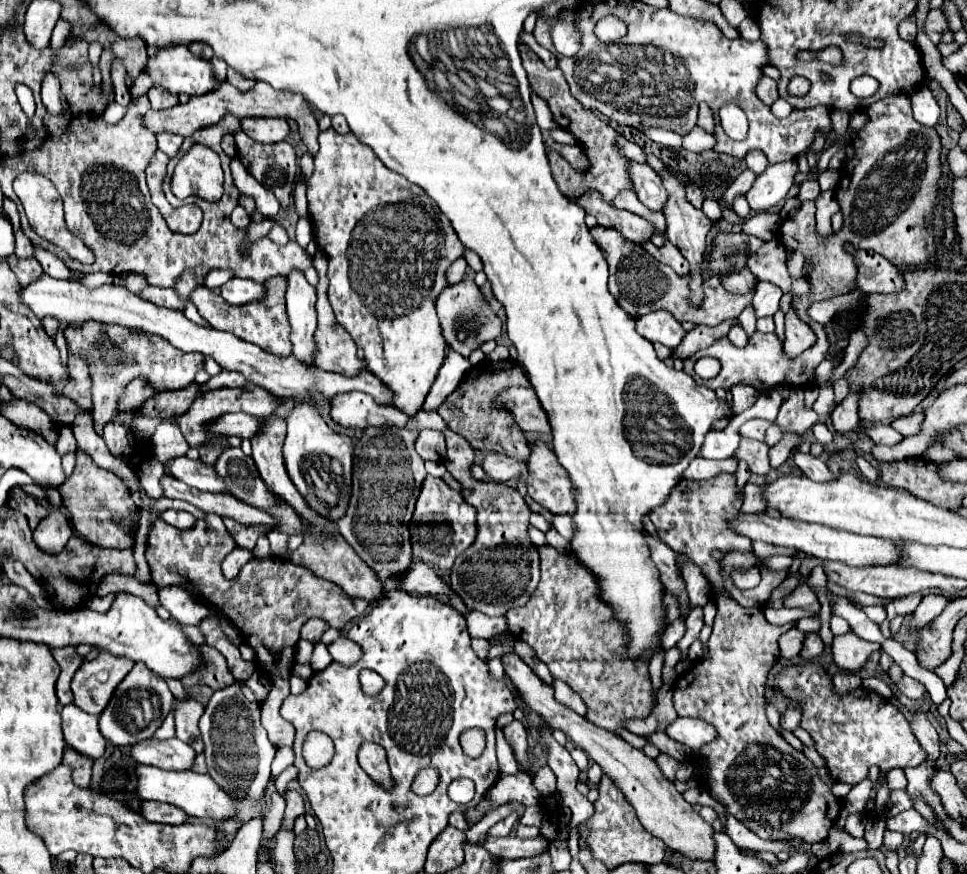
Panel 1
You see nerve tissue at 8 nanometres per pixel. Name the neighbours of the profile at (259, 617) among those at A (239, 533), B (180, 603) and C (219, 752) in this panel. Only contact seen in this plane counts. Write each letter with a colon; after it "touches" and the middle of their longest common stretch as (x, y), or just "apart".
A: touches (229, 532)
B: touches (184, 589)
C: touches (265, 729)

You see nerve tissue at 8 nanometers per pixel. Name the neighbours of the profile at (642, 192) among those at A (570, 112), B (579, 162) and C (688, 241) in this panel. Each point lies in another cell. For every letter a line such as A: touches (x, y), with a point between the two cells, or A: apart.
A: touches (629, 176)
B: apart
C: touches (663, 189)

